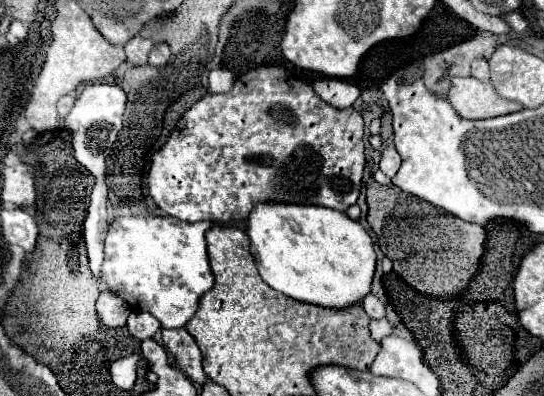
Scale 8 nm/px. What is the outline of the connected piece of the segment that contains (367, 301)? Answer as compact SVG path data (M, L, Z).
M373 293L365 295L361 303L363 303L365 313L367 313L371 319L381 319L381 317L385 317L385 307L383 307L383 303L381 303Z

